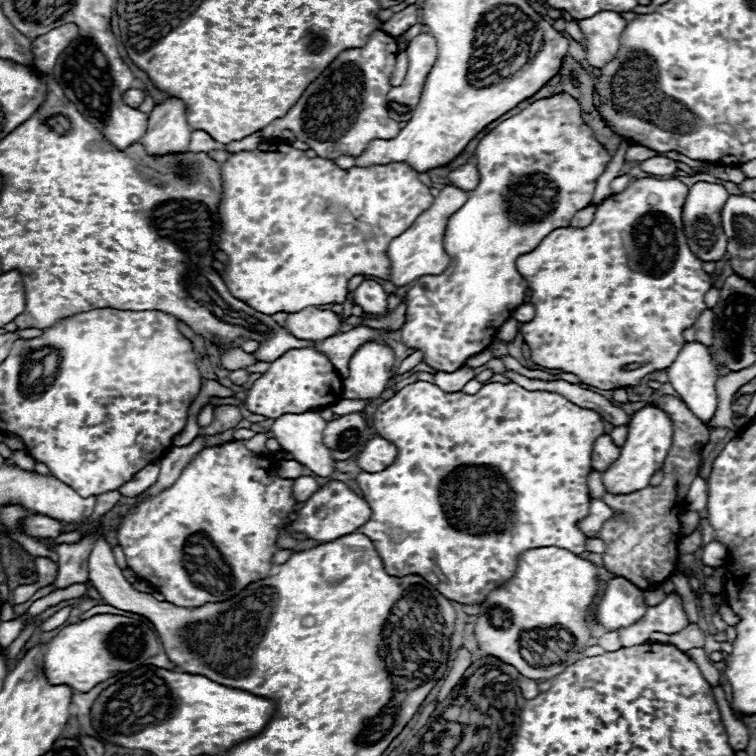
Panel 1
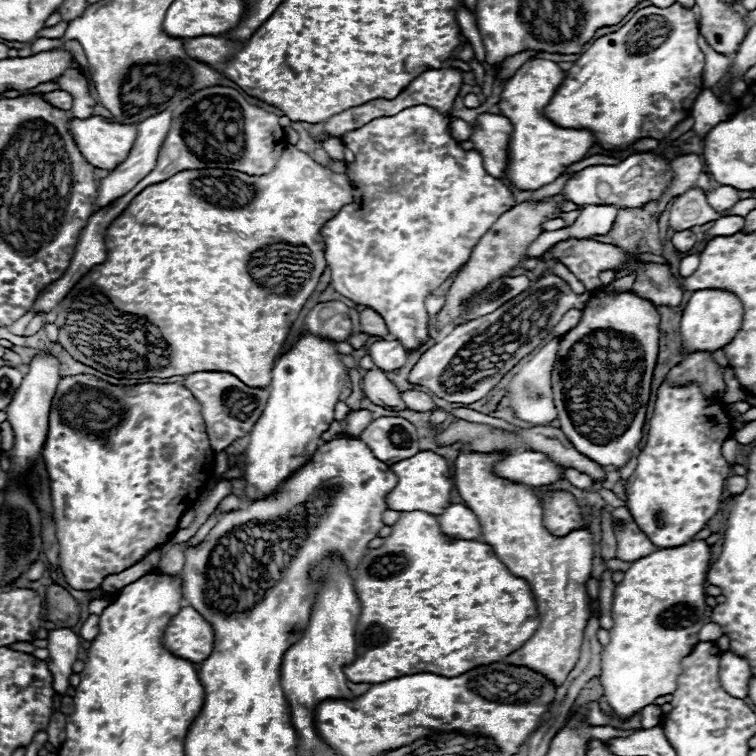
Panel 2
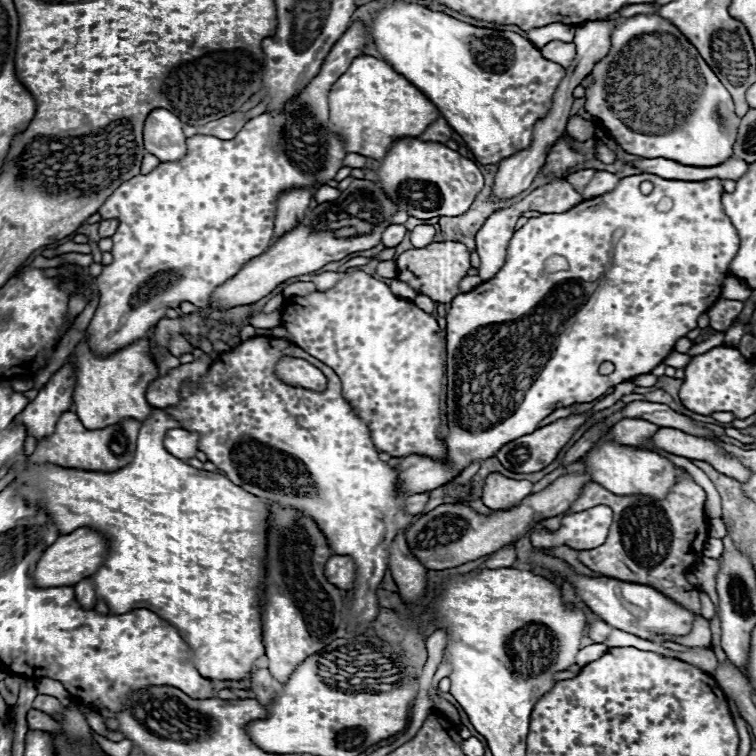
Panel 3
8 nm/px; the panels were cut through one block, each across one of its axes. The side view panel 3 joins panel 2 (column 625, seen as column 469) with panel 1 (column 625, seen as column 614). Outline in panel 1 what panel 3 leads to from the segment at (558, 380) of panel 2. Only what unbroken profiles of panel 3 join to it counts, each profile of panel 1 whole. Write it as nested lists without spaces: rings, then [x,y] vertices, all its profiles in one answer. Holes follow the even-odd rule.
[[[650,176],[650,178],[636,178],[626,190],[618,192],[618,194],[612,194],[610,198],[606,198],[602,204],[596,206],[596,216],[592,220],[590,226],[586,228],[558,228],[556,232],[550,232],[536,250],[520,256],[516,260],[516,266],[518,266],[518,272],[524,276],[524,280],[528,282],[530,290],[532,290],[532,304],[536,308],[536,316],[534,320],[526,322],[520,326],[520,334],[524,336],[524,342],[530,346],[530,358],[542,366],[542,368],[552,368],[552,370],[562,370],[562,372],[568,372],[568,374],[574,374],[580,378],[582,384],[588,384],[588,386],[594,386],[594,388],[602,388],[602,390],[612,390],[616,386],[638,386],[638,382],[642,378],[646,378],[648,374],[652,372],[658,372],[658,370],[664,370],[668,368],[678,352],[682,350],[682,346],[686,344],[684,338],[682,338],[682,332],[686,328],[690,328],[696,318],[706,310],[706,304],[704,304],[704,294],[712,288],[712,278],[702,270],[702,260],[696,258],[690,248],[688,248],[688,242],[686,242],[686,236],[684,236],[684,224],[682,224],[682,206],[684,206],[684,200],[688,196],[688,186],[682,184],[680,180],[676,178],[656,178],[656,176]],[[646,362],[644,366],[638,366],[634,370],[626,370],[626,366],[630,364],[642,364]]]

